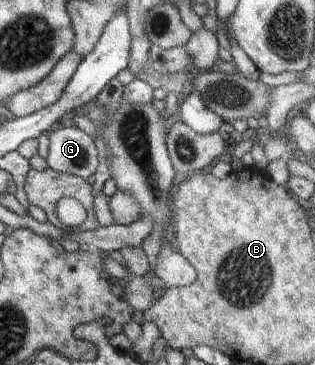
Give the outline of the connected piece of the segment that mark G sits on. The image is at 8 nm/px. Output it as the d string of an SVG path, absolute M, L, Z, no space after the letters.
M74 126L52 128L45 132L49 140L46 164L59 173L88 178L98 168L98 153L91 136Z

